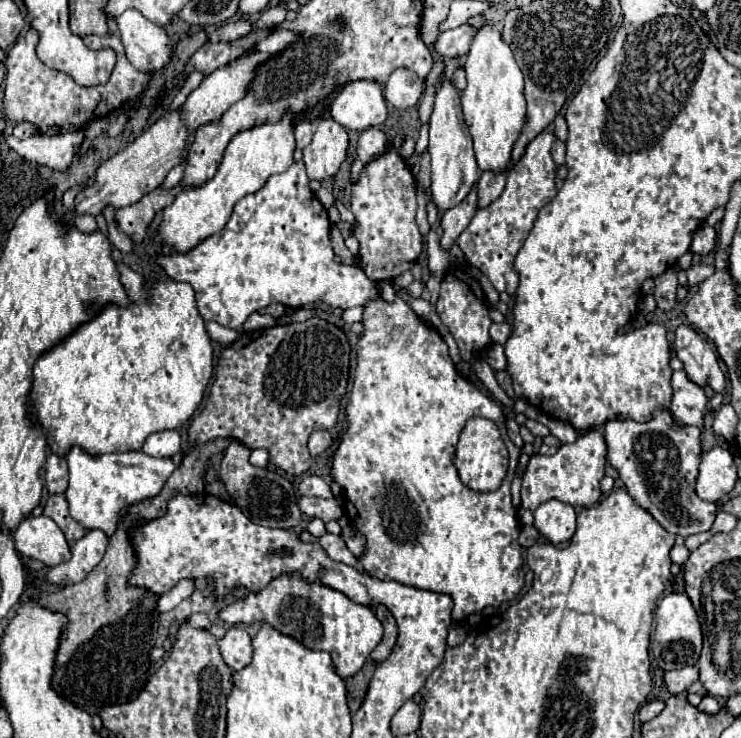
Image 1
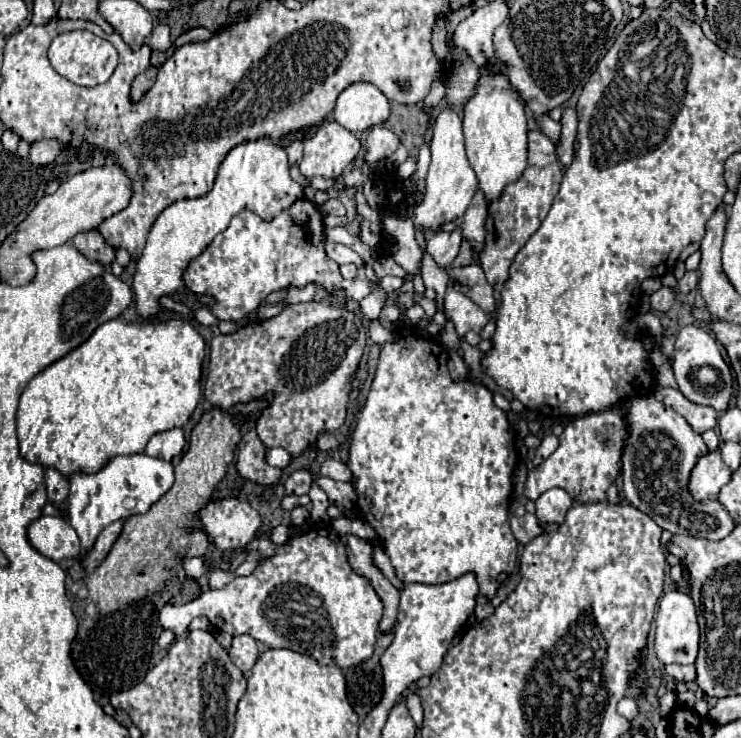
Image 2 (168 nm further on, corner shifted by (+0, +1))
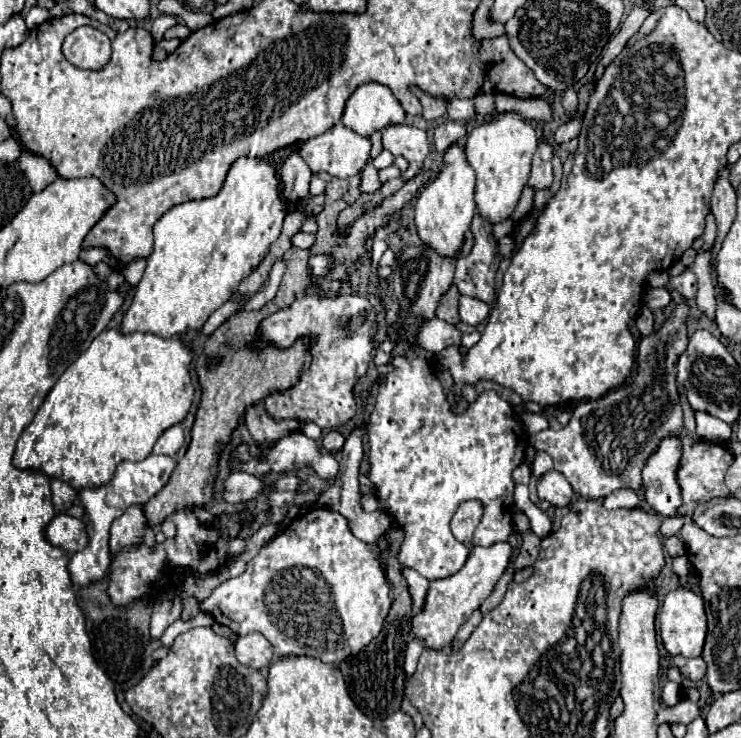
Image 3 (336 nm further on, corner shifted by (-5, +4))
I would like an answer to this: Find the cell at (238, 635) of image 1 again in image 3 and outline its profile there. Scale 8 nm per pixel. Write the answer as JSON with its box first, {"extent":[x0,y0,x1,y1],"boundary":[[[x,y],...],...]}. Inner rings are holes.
{"extent":[235,632,273,670],"boundary":[[[257,632],[241,636],[235,642],[235,654],[243,666],[251,666],[255,670],[267,668],[273,660],[271,642],[263,634],[257,634]]]}

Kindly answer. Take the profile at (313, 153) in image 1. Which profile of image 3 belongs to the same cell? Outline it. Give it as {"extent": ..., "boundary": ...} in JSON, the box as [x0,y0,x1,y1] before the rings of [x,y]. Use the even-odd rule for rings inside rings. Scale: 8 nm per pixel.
{"extent":[299,122,371,178],"boundary":[[[337,122],[337,124],[331,126],[327,132],[323,132],[323,134],[319,134],[319,136],[307,140],[307,142],[299,148],[299,154],[301,154],[301,158],[309,164],[311,172],[317,174],[317,172],[323,170],[323,172],[327,172],[327,174],[331,174],[331,176],[335,176],[335,178],[351,178],[351,176],[359,174],[359,172],[365,168],[365,164],[369,162],[369,158],[371,158],[369,152],[371,152],[371,142],[369,142],[369,138],[359,136],[357,132],[345,128],[343,122]]]}

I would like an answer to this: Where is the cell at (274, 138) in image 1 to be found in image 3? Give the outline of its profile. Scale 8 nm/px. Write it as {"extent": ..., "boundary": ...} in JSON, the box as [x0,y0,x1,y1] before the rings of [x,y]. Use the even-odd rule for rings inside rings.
{"extent":[119,158,289,338],"boundary":[[[239,158],[231,166],[217,196],[205,200],[189,200],[165,212],[153,228],[155,248],[147,258],[147,268],[141,282],[137,284],[133,302],[123,316],[119,328],[121,334],[151,332],[161,338],[169,338],[199,330],[207,322],[207,318],[237,292],[239,282],[263,262],[269,246],[281,234],[281,224],[287,208],[289,206],[283,202],[279,192],[279,178],[275,168],[261,158]]]}

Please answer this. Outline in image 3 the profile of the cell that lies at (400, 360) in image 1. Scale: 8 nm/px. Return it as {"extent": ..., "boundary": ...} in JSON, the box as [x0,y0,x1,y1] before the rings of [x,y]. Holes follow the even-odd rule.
{"extent":[369,356,529,580],"boundary":[[[397,356],[393,360],[395,370],[385,376],[385,384],[379,386],[377,404],[369,418],[369,480],[377,488],[379,504],[391,514],[397,526],[405,530],[405,542],[399,552],[399,562],[417,570],[429,580],[439,580],[461,570],[469,556],[469,546],[461,544],[449,528],[451,516],[457,506],[465,500],[477,498],[485,506],[485,514],[473,532],[473,546],[491,546],[493,542],[505,542],[513,534],[513,478],[511,472],[525,460],[525,448],[529,446],[529,436],[525,428],[515,418],[509,402],[499,398],[493,390],[479,394],[479,398],[469,404],[467,412],[455,414],[449,408],[445,392],[433,374],[433,366],[423,360],[407,360]]]}

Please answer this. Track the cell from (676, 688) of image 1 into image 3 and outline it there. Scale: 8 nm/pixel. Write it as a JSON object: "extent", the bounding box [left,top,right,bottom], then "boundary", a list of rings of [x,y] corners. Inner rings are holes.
{"extent":[673,656,707,682],"boundary":[[[675,656],[673,658],[673,664],[681,670],[681,674],[693,682],[701,680],[705,676],[705,670],[707,670],[707,664],[705,660],[699,656],[699,658],[683,658],[683,656]]]}

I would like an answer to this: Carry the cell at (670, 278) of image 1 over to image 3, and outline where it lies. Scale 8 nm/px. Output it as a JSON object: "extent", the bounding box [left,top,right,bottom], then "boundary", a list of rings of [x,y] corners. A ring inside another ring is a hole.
{"extent":[643,288,671,310],"boundary":[[[649,288],[643,296],[643,304],[649,308],[649,310],[659,310],[659,308],[665,308],[667,304],[671,302],[671,294],[667,288]]]}

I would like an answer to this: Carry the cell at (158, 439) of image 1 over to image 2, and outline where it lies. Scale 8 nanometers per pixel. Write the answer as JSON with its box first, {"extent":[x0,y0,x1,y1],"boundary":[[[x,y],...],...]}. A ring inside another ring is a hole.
{"extent":[144,429,186,461],"boundary":[[[170,429],[170,431],[162,431],[162,433],[156,433],[144,453],[150,455],[150,457],[158,457],[158,459],[164,459],[164,461],[170,461],[172,457],[180,455],[182,449],[184,449],[186,441],[184,441],[184,433],[182,429]]]}

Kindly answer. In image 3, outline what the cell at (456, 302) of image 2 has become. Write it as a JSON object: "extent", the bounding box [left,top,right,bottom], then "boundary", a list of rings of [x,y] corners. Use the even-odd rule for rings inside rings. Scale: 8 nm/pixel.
{"extent":[459,296,489,326],"boundary":[[[461,296],[459,298],[459,316],[463,322],[477,326],[479,322],[483,322],[489,316],[489,306],[481,300],[469,298],[469,296]]]}

